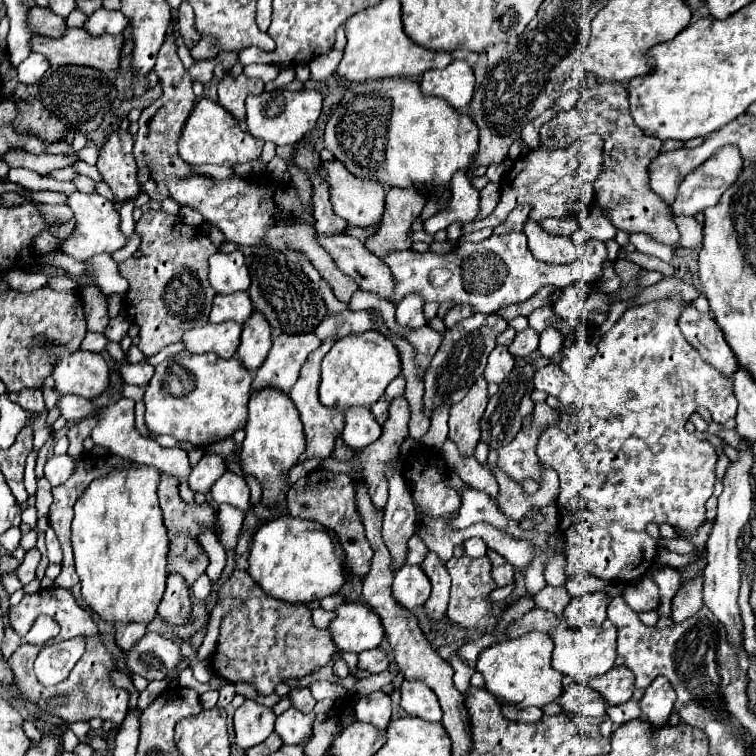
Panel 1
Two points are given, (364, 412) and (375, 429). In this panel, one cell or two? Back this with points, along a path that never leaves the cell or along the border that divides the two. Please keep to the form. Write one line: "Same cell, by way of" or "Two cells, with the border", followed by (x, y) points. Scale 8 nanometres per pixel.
Same cell, by way of (369, 421)

